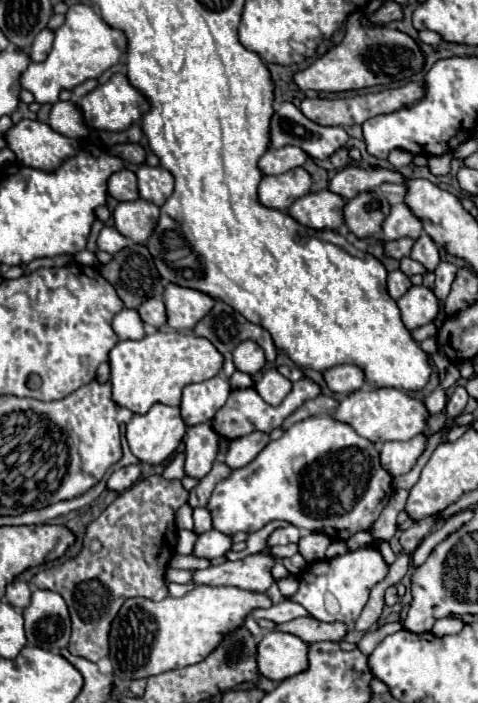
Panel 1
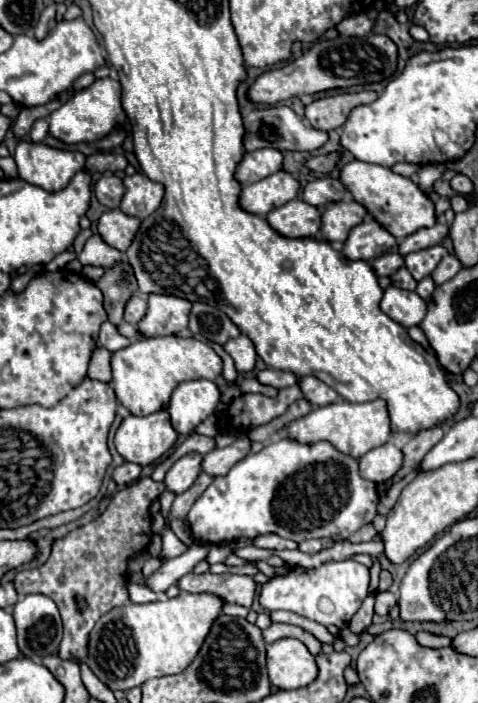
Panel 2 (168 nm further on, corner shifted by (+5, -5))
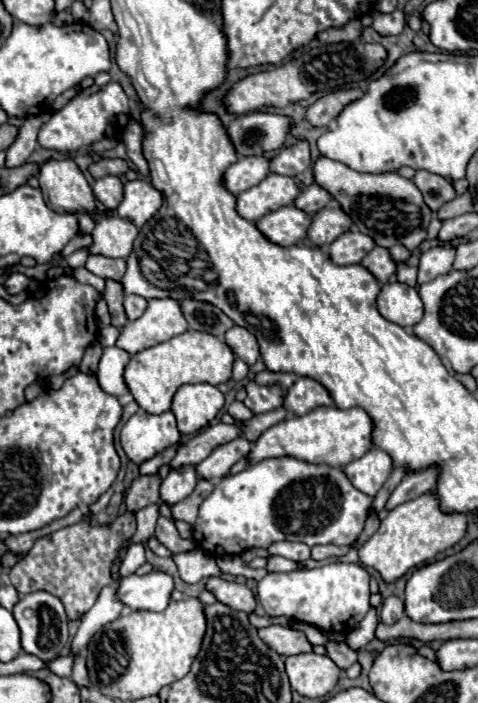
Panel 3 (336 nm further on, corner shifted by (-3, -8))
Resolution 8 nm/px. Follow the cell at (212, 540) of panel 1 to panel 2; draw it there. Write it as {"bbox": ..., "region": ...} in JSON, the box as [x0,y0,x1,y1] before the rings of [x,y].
{"bbox":[144,542,208,594],"region":[[[194,542],[188,552],[184,552],[182,556],[178,556],[174,560],[164,562],[154,574],[146,576],[144,586],[156,594],[164,594],[172,584],[176,584],[180,580],[180,576],[192,572],[194,566],[206,558],[206,554],[208,554],[208,544]]]}

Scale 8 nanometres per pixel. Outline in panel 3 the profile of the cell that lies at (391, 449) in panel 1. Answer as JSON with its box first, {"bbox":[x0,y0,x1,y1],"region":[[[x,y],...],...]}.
{"bbox":[342,447,394,495],"region":[[[378,447],[370,449],[364,457],[352,461],[350,465],[342,467],[342,471],[352,479],[354,487],[364,491],[366,495],[376,495],[390,477],[392,469],[394,469],[392,457]]]}

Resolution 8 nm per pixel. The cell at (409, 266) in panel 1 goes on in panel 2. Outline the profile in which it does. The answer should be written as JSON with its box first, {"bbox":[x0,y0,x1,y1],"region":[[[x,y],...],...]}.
{"bbox":[370,252,404,276],"region":[[[388,252],[384,256],[378,256],[374,260],[370,260],[372,270],[376,272],[376,276],[392,276],[400,266],[404,266],[404,258],[398,252]]]}

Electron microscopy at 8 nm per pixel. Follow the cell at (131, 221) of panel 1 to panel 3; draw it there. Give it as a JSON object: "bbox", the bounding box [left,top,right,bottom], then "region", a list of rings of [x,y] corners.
{"bbox":[88,217,138,257],"region":[[[102,217],[92,231],[94,245],[88,251],[106,257],[128,257],[136,235],[138,229],[130,221],[120,217]]]}

